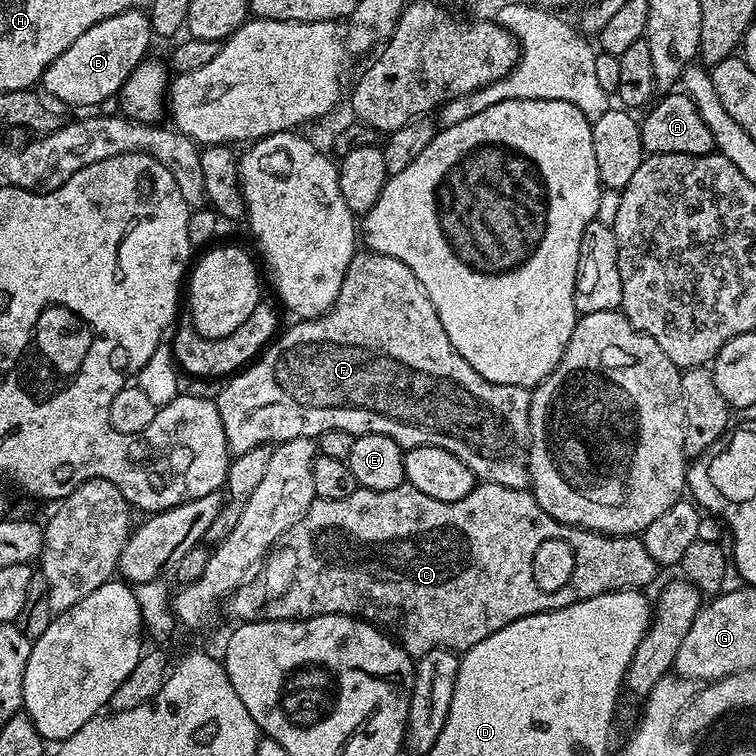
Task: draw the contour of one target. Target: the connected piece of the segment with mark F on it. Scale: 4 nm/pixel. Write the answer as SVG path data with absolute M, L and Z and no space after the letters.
M371 250L357 251L342 282L342 290L331 308L323 316L301 319L293 328L283 332L284 329L247 367L235 373L225 383L222 394L218 394L215 398L214 410L222 418L222 430L226 430L228 451L233 457L246 454L246 450L283 444L284 441L299 436L318 438L326 430L346 430L353 438L373 432L386 434L386 438L394 438L394 442L398 442L405 450L418 446L438 446L457 456L475 474L477 481L485 484L497 484L507 488L529 487L528 443L530 442L531 391L522 386L486 382L486 378L482 378L482 374L478 374L474 366L470 366L470 362L466 362L466 358L462 358L462 354L458 354L454 346L450 346L450 338L446 338L446 330L442 330L442 322L438 318L438 310L434 310L434 302L430 302L426 290L422 290L422 282L414 278L410 266L398 262L398 258L390 258L386 254L378 254Z

